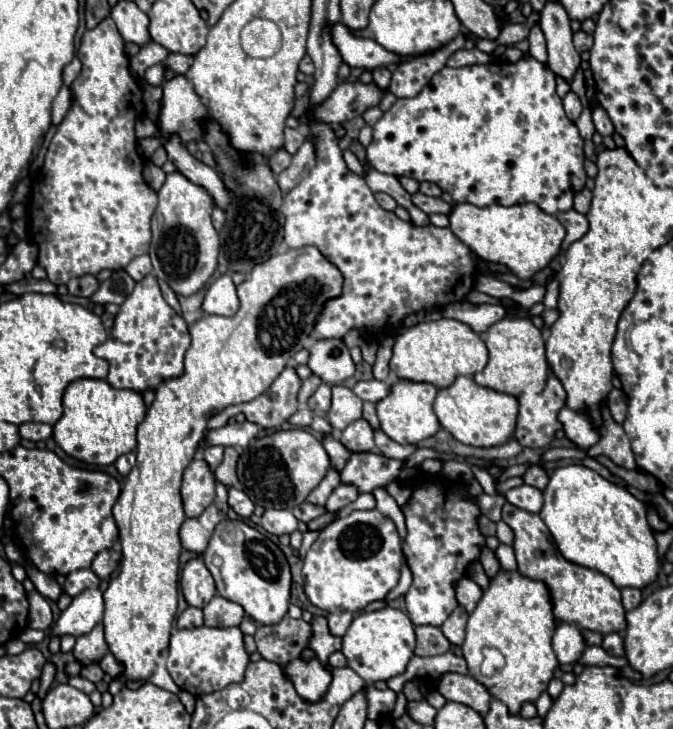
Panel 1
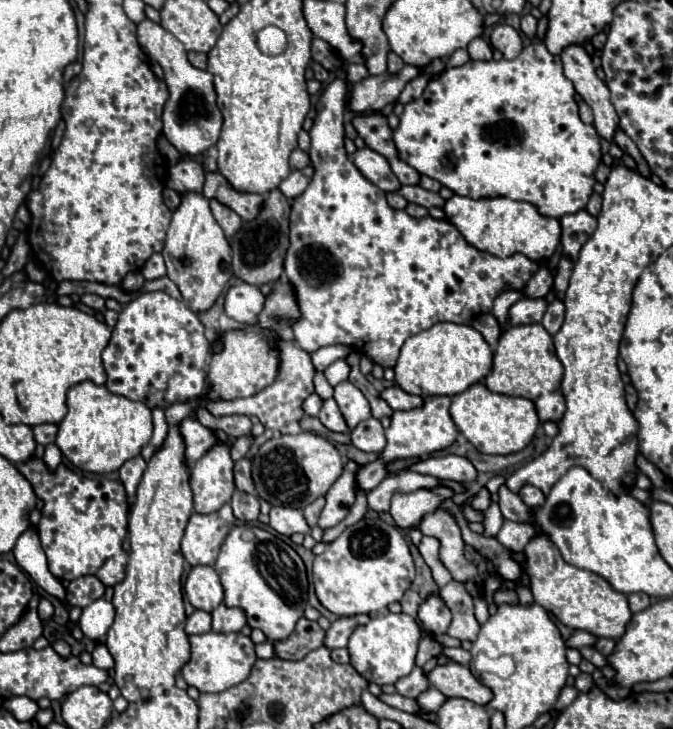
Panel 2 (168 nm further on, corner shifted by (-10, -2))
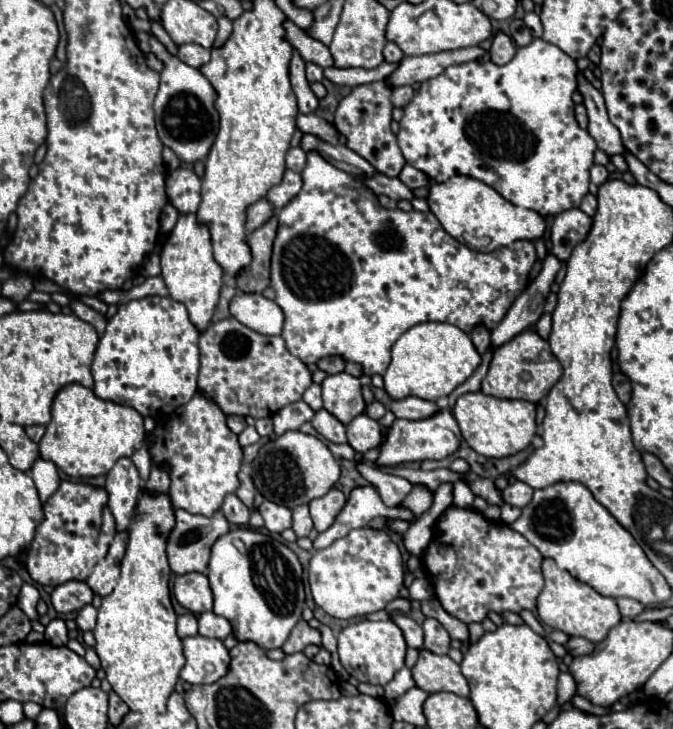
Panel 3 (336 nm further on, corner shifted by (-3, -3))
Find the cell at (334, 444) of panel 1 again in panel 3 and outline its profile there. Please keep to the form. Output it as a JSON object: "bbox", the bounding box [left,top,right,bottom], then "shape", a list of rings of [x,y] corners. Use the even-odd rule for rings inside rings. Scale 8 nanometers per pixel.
{"bbox":[309,489,345,533],"shape":[[[331,489],[327,495],[319,497],[319,499],[313,499],[309,503],[309,509],[311,509],[311,517],[313,517],[313,523],[315,523],[315,529],[321,533],[321,531],[327,531],[337,515],[341,513],[341,509],[345,507],[345,495],[337,489]]]}

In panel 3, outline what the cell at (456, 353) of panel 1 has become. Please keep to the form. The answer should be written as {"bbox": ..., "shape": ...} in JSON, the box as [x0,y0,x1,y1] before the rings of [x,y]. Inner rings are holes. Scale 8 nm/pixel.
{"bbox":[383,323,481,401],"shape":[[[419,323],[405,331],[393,345],[393,359],[383,375],[385,391],[391,399],[415,395],[419,399],[437,401],[457,389],[481,363],[481,355],[471,343],[469,335],[451,323]]]}

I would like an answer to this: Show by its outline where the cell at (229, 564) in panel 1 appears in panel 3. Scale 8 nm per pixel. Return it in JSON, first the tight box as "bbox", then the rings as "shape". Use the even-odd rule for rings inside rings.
{"bbox":[209,527,305,649],"shape":[[[239,527],[219,537],[211,549],[209,583],[213,589],[213,611],[233,625],[239,641],[253,641],[263,649],[285,643],[305,607],[303,567],[297,555],[283,543],[249,527]]]}

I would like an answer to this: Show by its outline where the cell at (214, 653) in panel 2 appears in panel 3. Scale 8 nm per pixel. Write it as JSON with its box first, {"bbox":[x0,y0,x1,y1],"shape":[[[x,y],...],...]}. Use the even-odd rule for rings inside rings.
{"bbox":[181,635,231,685],"shape":[[[203,635],[183,639],[185,667],[181,669],[181,679],[191,685],[215,683],[229,673],[231,653],[219,639],[209,639]]]}

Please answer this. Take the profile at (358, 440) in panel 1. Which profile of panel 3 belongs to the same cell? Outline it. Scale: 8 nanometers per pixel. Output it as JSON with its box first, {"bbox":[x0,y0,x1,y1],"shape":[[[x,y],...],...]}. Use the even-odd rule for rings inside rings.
{"bbox":[347,415,381,453],"shape":[[[357,415],[347,425],[347,441],[357,453],[365,453],[369,449],[379,447],[381,443],[381,427],[375,419],[363,415]]]}

